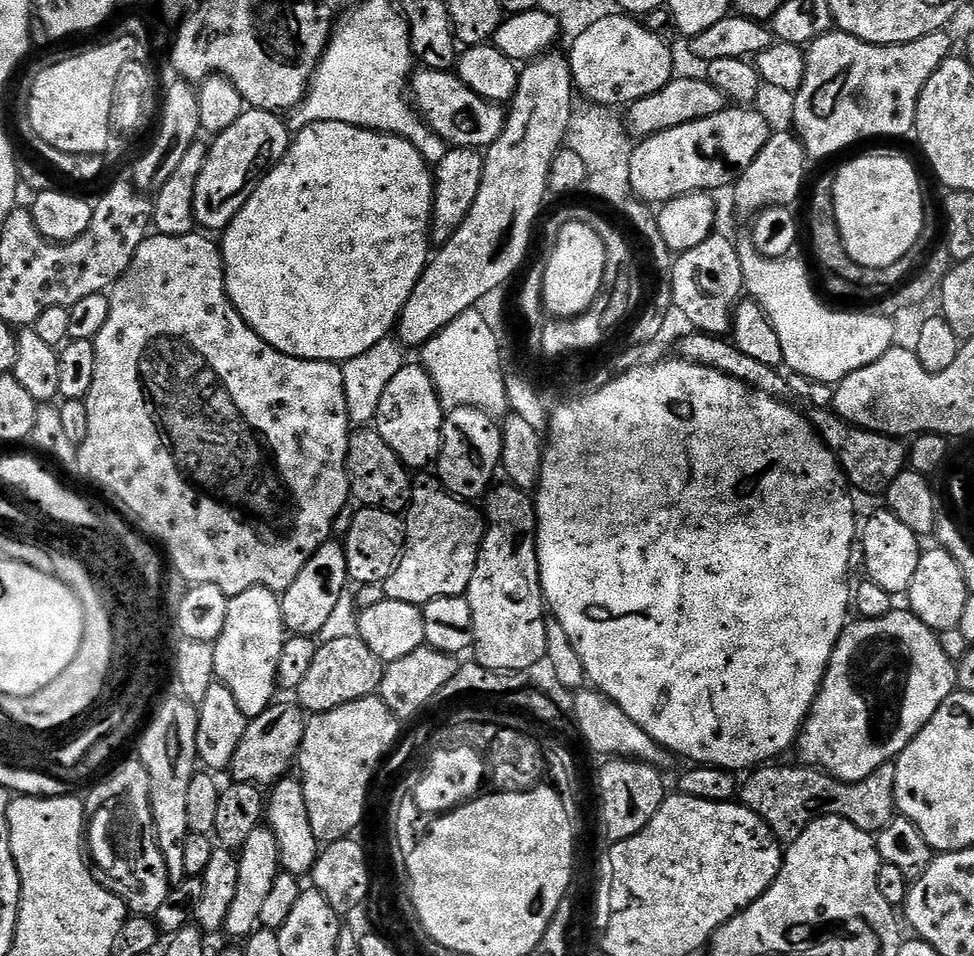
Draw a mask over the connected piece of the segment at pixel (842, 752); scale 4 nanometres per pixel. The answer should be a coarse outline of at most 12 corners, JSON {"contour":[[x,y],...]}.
{"contour":[[910,610],[845,627],[801,765],[847,784],[893,763],[957,691]]}

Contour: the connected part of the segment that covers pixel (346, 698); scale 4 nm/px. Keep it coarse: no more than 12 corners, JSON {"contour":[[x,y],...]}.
{"contour":[[358,634],[317,647],[305,713],[379,693],[386,665]]}

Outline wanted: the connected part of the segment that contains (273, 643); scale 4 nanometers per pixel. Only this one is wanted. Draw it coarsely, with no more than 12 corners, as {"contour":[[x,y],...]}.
{"contour":[[277,593],[229,599],[212,645],[242,714],[278,692],[286,629]]}

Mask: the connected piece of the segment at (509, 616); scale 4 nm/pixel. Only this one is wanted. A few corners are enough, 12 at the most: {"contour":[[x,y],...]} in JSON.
{"contour":[[497,483],[466,593],[475,663],[528,672],[549,622],[536,505]]}

